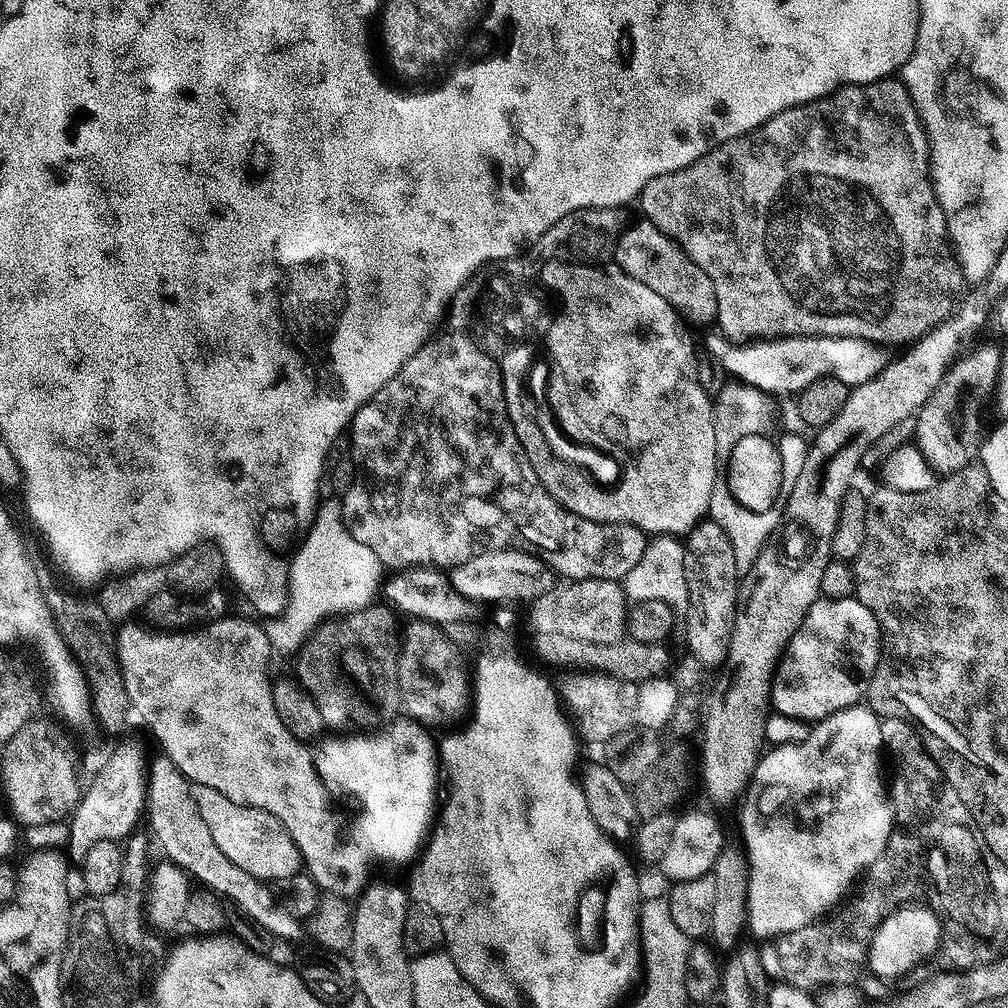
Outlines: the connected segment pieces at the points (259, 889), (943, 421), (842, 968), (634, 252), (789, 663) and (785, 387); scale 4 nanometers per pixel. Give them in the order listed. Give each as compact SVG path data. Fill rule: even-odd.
M159 758L160 760L156 760L152 764L152 769L148 772L148 824L150 827L152 827L151 835L154 837L156 835L156 840L158 843L160 843L160 848L162 851L165 852L163 854L169 861L172 861L174 864L176 864L178 867L181 868L182 871L186 872L189 877L195 883L198 885L205 884L203 886L209 893L215 894L217 897L225 896L226 899L231 900L231 902L250 920L252 920L256 925L260 926L264 931L268 932L272 936L276 936L282 940L290 940L292 942L298 941L301 936L303 938L304 936L304 926L303 923L295 918L293 914L291 914L287 909L285 908L285 905L279 900L279 897L277 898L272 894L271 890L268 888L269 885L265 883L265 881L259 880L258 878L254 878L250 874L246 874L246 870L242 870L238 866L234 866L234 862L230 862L228 858L224 854L222 854L222 850L218 850L218 846L214 843L214 838L210 838L210 830L206 827L206 822L202 822L202 814L198 810L198 806L196 805L196 798L193 792L193 789L190 787L190 781L185 778L181 774L180 771L177 770L177 768L174 766L174 762L170 762L166 758Z
M984 344L981 348L975 348L973 347L967 354L961 356L949 368L948 373L942 378L942 382L938 382L934 394L921 406L918 415L915 417L914 444L932 468L940 474L951 474L962 470L968 464L973 463L980 455L982 442L960 442L960 438L956 436L956 432L950 426L952 422L948 420L948 416L954 416L954 412L956 412L958 396L960 396L960 406L962 406L962 402L976 398L976 409L983 413L986 406L978 406L978 404L983 404L980 396L984 396L984 392L995 393L997 391L1000 379L1001 349L996 349L992 344Z
M842 904L837 907L837 914L840 945L836 942L836 922L832 916L763 945L759 953L767 977L771 981L811 992L819 991L817 989L820 987L823 989L851 985L855 981L855 970L867 959L868 945L878 929L880 920L876 910L869 909L868 906L849 909Z
M636 218L636 221L624 233L622 232L614 240L615 267L622 269L630 278L642 282L642 286L650 286L654 294L666 298L669 306L675 308L685 321L697 320L700 324L711 325L716 318L718 298L714 294L714 286L710 278L702 274L698 266L694 266L690 257L649 220Z
M852 596L841 600L818 599L814 606L810 606L802 626L798 626L794 638L790 638L788 648L776 666L776 675L772 677L771 707L790 719L805 722L819 722L828 716L837 716L847 708L857 707L867 697L881 655L880 623L869 608L862 606L862 602Z
M715 334L708 340L707 355L716 361L733 381L747 384L762 393L773 397L799 394L804 389L824 377L832 377L842 383L855 386L874 378L880 372L882 359L877 345L871 340L859 340L849 336L785 336L783 338L764 338L759 342L733 342L723 335Z

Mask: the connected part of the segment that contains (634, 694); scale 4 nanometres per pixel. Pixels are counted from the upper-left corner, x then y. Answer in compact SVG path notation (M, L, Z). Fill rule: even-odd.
M580 670L568 674L562 684L562 700L578 729L592 744L604 746L637 723L639 687L633 681L619 680L605 672Z

